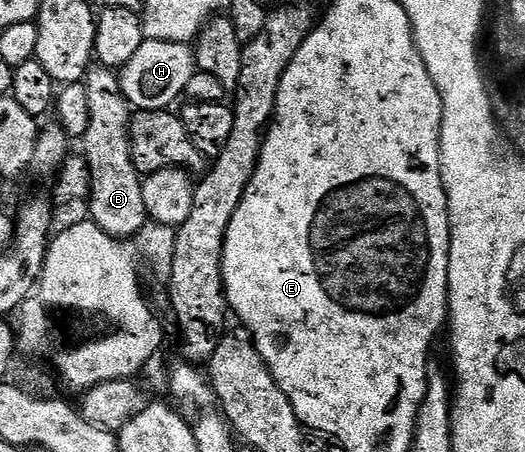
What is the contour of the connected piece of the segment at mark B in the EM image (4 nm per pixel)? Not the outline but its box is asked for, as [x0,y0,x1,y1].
[81,67,149,239]

